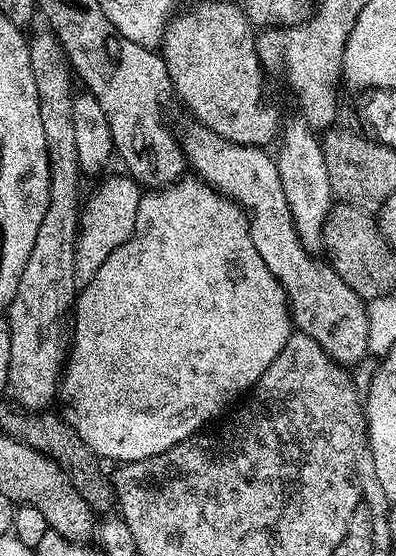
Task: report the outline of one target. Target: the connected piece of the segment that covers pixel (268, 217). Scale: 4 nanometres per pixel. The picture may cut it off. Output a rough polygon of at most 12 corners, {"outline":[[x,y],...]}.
{"outline":[[199,125],[197,176],[244,208],[295,330],[335,363],[368,355],[360,298],[302,245],[275,158]]}

